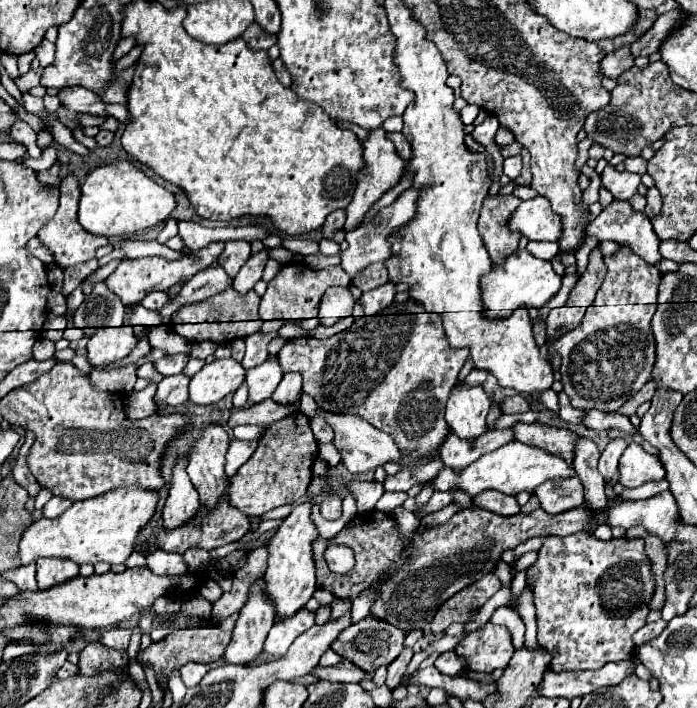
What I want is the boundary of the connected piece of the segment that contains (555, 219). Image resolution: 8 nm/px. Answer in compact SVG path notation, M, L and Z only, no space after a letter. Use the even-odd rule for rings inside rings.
M535 197L529 201L523 201L513 215L509 217L509 229L521 233L523 237L527 237L529 241L557 241L561 235L561 223L559 223L559 215L555 215L551 211L551 205L543 199L543 197Z

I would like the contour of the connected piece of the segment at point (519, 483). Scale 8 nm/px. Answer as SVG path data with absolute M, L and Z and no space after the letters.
M515 441L515 443L507 443L507 445L499 447L499 451L479 457L475 463L463 467L461 471L453 471L451 467L443 465L439 475L435 479L431 479L431 485L435 491L459 489L459 491L465 491L469 497L475 497L477 493L487 491L487 489L495 489L505 495L517 495L521 491L533 493L535 487L547 479L573 477L573 475L575 475L575 471L563 459L559 459L555 455L547 455L545 451L539 451L537 447Z

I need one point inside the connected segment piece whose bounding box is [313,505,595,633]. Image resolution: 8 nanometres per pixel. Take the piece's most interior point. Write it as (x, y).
(439, 561)

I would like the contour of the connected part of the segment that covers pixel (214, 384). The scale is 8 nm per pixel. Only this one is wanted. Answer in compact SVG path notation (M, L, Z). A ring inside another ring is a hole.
M215 359L213 363L203 365L203 369L193 375L191 385L189 385L189 399L195 405L211 405L211 403L217 403L225 395L235 393L237 387L243 383L243 379L245 379L245 369L243 369L243 365L239 361L235 361L235 359Z

